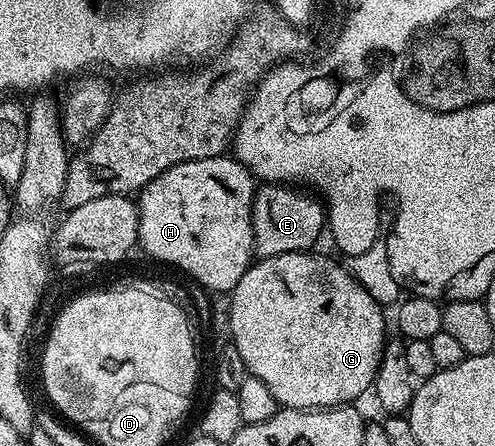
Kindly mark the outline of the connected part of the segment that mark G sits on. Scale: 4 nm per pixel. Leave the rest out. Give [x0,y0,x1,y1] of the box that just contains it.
[230,252,386,409]

